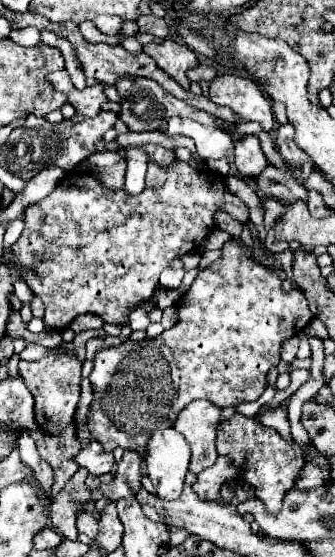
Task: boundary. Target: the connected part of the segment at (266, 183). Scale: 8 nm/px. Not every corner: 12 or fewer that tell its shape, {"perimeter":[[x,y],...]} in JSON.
{"perimeter":[[267,165],[255,179],[263,195],[283,203],[307,201],[307,189],[289,173]]}

